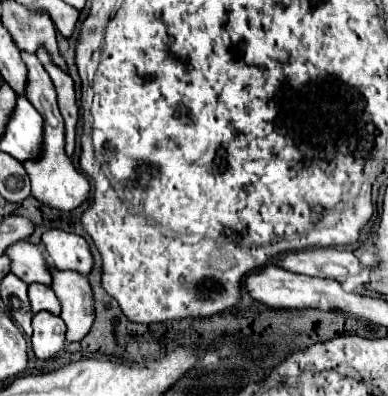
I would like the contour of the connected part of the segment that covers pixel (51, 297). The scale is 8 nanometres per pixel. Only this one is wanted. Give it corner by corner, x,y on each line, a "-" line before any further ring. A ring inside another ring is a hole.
33,282
29,286
29,302
31,302
31,312
37,314
41,310
49,310
53,314
61,312
61,304
57,302
57,296
53,294
53,290
45,284

